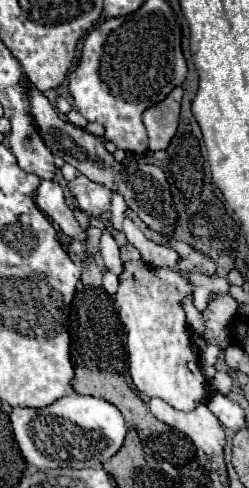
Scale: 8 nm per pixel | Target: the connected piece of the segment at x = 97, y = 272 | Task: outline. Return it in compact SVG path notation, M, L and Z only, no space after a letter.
M89 226L85 230L85 238L83 240L71 240L67 254L69 258L79 264L83 268L81 274L81 282L85 286L101 286L103 280L103 272L107 272L105 264L103 264L103 256L99 250L99 238L101 238L101 230L95 226Z

